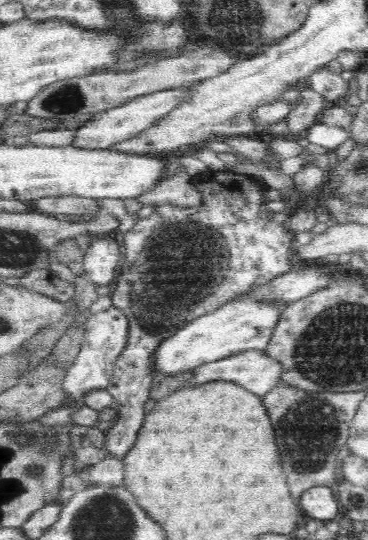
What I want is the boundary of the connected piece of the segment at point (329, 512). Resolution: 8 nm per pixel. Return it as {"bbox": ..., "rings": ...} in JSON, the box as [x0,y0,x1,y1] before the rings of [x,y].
{"bbox":[298,486,339,522],"rings":[[[314,486],[305,490],[298,503],[308,516],[324,522],[336,516],[339,506],[331,486]]]}

